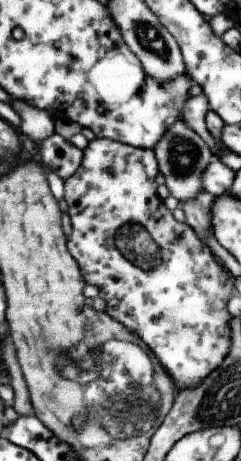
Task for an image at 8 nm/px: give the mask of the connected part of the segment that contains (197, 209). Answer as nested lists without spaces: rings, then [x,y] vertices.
[[[205,190],[198,193],[196,199],[184,201],[180,204],[180,208],[186,214],[186,224],[192,227],[194,233],[198,235],[198,239],[206,245],[206,237],[212,232],[212,205],[214,205],[216,197]]]

